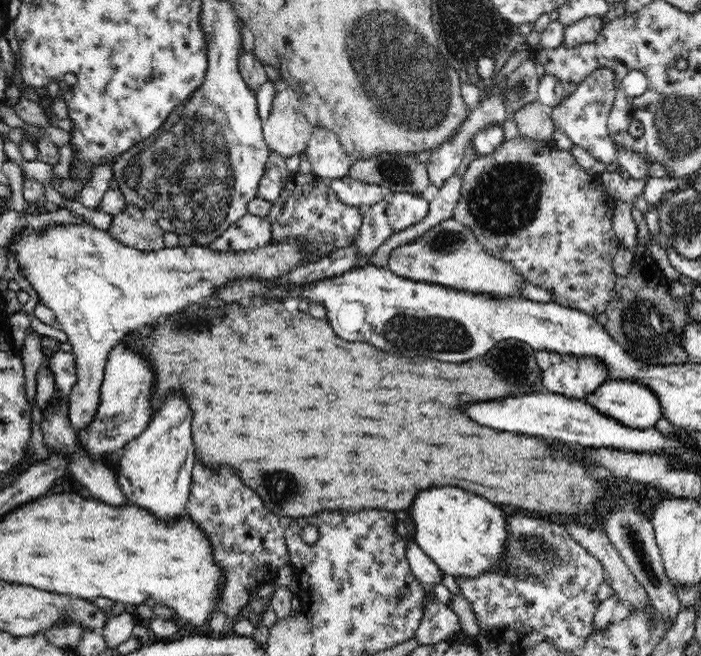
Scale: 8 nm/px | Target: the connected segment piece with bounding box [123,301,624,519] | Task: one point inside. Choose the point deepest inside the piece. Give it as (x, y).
(283, 366)

